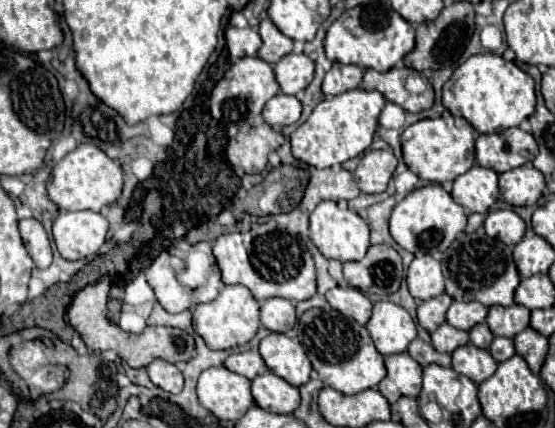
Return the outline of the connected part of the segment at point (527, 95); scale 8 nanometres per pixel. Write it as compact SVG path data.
M495 53L469 57L453 71L443 85L443 105L455 115L465 117L477 133L497 133L517 127L535 111L535 81L513 61L505 61Z

